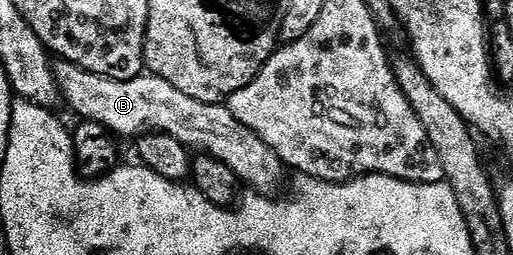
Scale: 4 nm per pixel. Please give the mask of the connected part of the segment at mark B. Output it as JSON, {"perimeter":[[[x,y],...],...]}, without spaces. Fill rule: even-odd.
{"perimeter":[[[58,61],[53,64],[55,83],[62,95],[62,103],[70,106],[82,121],[96,121],[115,136],[157,133],[170,135],[187,149],[211,155],[236,173],[251,192],[263,197],[273,196],[282,187],[282,158],[252,129],[240,125],[232,117],[229,106],[221,103],[201,103],[184,97],[180,89],[172,89],[168,81],[149,73],[128,81],[112,81],[103,75],[88,73],[80,65]]]}

